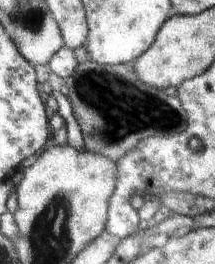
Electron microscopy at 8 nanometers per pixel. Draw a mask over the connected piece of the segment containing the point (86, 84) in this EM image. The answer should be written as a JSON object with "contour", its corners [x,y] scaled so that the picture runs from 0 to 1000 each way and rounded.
{"contour":[[[405,223],[363,242],[307,314],[312,375],[386,504],[395,568],[526,617],[623,568],[670,527],[823,511],[870,481],[870,432],[828,371],[665,322],[623,280],[614,242],[502,250]]]}

